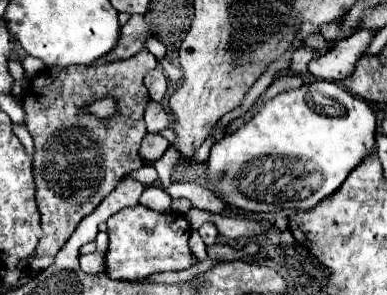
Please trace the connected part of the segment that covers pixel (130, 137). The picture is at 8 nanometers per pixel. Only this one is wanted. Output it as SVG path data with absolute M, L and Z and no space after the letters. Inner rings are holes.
M143 49L139 55L125 61L79 65L63 71L45 69L45 75L31 81L23 99L23 111L25 125L35 143L33 183L43 225L43 237L39 239L33 255L27 259L31 271L41 273L47 269L79 221L115 189L123 175L143 165L139 159L139 143L147 133L143 111L149 103L143 77L155 67L157 59ZM103 97L113 97L117 103L117 111L109 119L99 119L85 111L89 103Z

